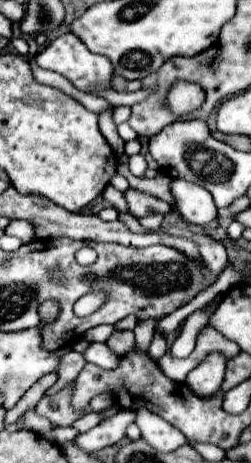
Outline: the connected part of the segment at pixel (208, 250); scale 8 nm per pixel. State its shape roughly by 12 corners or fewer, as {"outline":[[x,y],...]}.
{"outline":[[161,228],[195,240],[213,274],[227,264],[225,246],[189,228]]}

